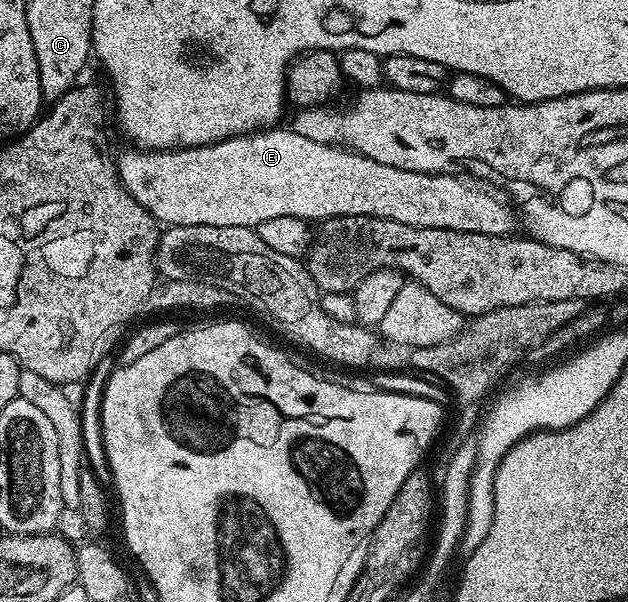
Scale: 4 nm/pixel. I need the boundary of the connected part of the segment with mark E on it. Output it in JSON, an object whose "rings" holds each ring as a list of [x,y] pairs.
{"rings":[[[291,127],[280,128],[258,129],[254,133],[243,133],[240,137],[209,145],[195,145],[189,149],[128,147],[121,157],[115,158],[116,171],[128,194],[165,226],[255,227],[266,223],[266,219],[278,219],[282,215],[301,217],[309,223],[319,223],[330,217],[381,217],[394,219],[394,223],[406,223],[410,227],[434,227],[470,231],[474,235],[506,237],[518,225],[513,206],[503,196],[495,197],[492,194],[495,192],[479,180],[465,179],[455,173],[423,173],[390,167],[363,157],[351,148],[314,143],[314,139],[298,135]]]}

